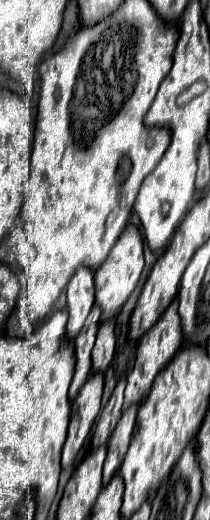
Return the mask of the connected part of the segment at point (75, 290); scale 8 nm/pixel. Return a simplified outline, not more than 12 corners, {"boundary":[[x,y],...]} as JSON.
{"boundary":[[79,268],[67,286],[73,342],[95,302],[93,270]]}

